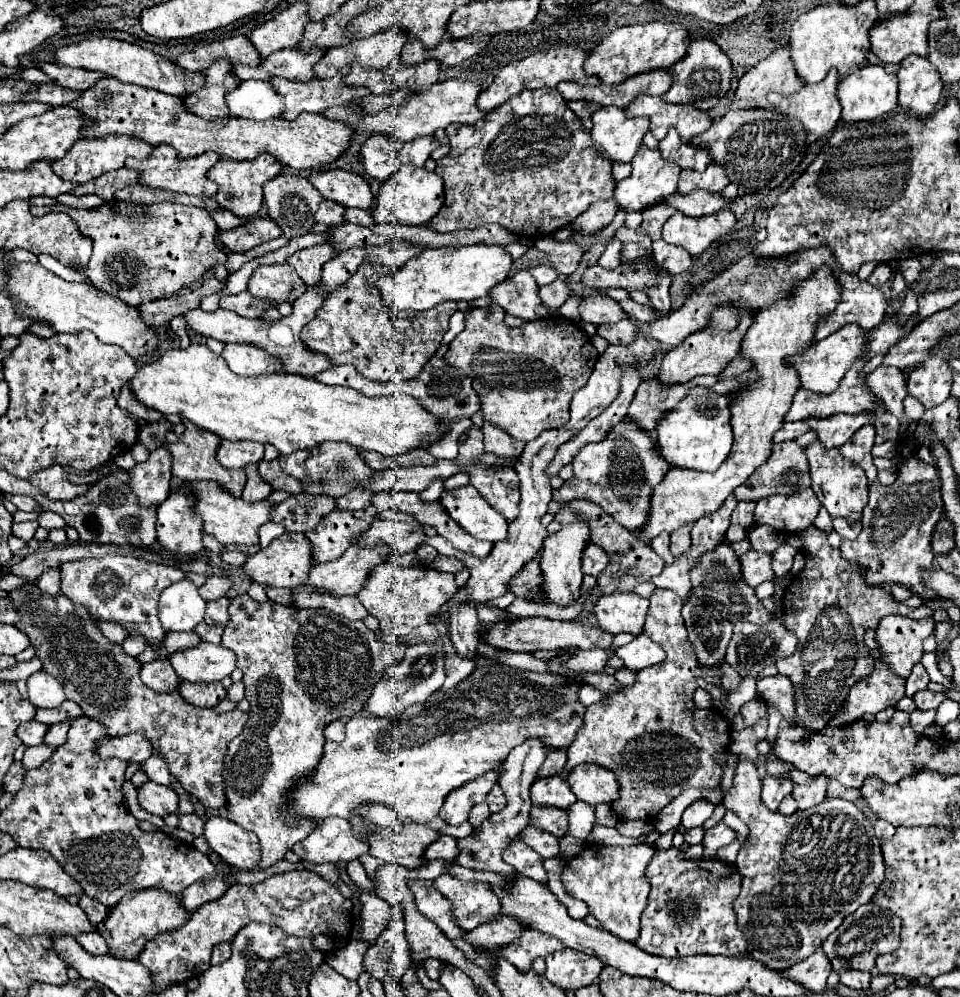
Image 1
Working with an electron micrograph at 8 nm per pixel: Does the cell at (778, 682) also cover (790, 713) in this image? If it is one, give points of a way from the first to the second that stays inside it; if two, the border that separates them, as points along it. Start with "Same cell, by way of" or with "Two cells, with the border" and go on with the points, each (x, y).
Same cell, by way of (789, 697)

